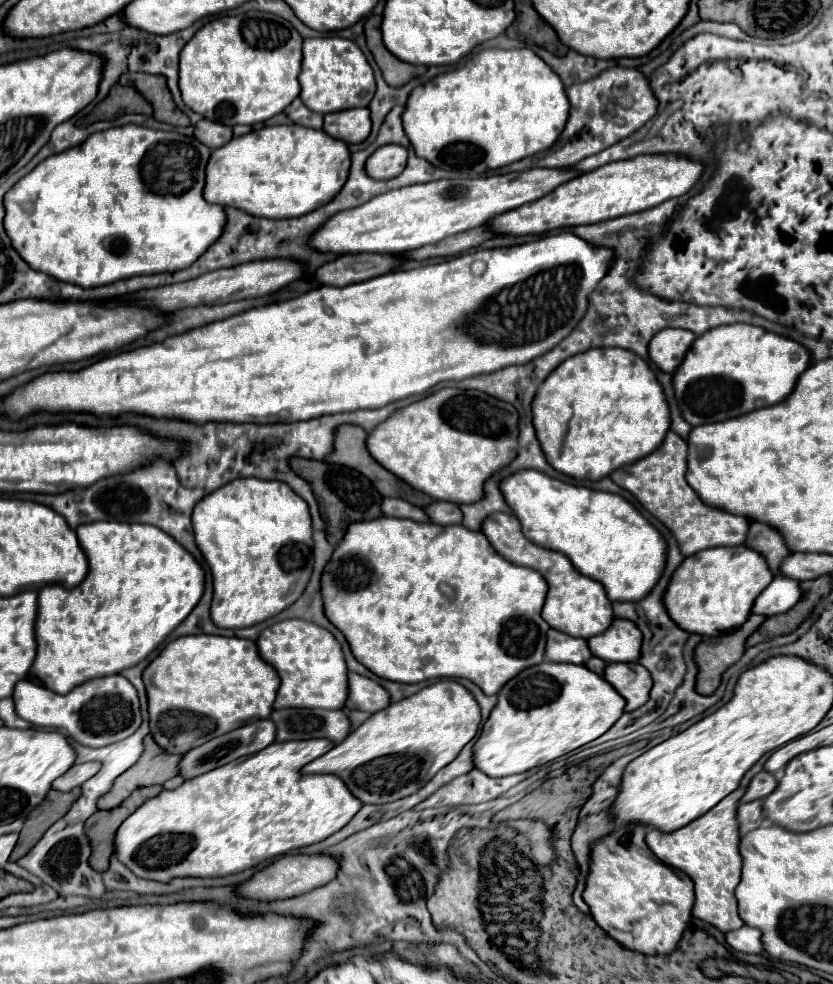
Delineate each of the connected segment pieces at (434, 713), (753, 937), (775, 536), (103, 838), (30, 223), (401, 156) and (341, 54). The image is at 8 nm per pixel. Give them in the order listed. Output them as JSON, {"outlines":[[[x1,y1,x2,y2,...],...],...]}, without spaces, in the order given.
{"outlines":[[[439,680,417,694,393,702,389,708,375,712,371,718,367,718,357,730,351,732,341,744,335,744,333,750,319,756,317,760,309,762,301,772,303,774,335,774,339,776,351,794,359,798,363,804,387,804,395,802,399,798,411,796,417,792,423,784,427,784,441,768,445,768,449,762,453,762,463,746,477,734,477,728,481,724,481,708,473,694,461,686,455,680]],[[741,926,739,930,733,930,727,934,729,946,733,946,739,952,745,954,763,954,763,942,761,932,751,926]],[[763,522,751,524,749,542,745,542,745,546,761,552,767,558,767,564,769,564,769,568,775,576,779,576,783,560,791,554,787,544,785,544,785,538,781,536,781,532,775,530,773,526,769,526,769,524,763,524]],[[145,786,137,788,121,806,113,810,97,810,87,822,85,832,89,840,93,840,93,856,89,858,89,864,97,872,105,872,109,868,109,858,113,856,115,848,115,834,117,828,149,798,157,796,163,790,163,786]],[[125,124,117,128,109,128,103,132,91,134,83,144,69,148,57,156,49,156,43,160,35,170,31,170,27,176,23,176,7,194,5,194,5,230,9,232,9,238,13,240,13,246,25,256,25,262,31,268,37,268,39,272,45,272,61,282,77,284,83,288,103,286,121,278,131,276,143,276,143,274,165,274,165,272,177,272,181,268,189,268,201,252,209,250,215,240,221,238,221,232,225,228,225,210,223,206,209,204,203,198,203,186,205,186,205,168,211,158,211,148,201,144,195,136,183,136,177,132,163,132,163,130,151,130,147,126,139,124]],[[385,144,377,148,367,160,367,174,375,180,395,178,405,170,407,164,407,148,399,144]],[[307,38,303,42,303,68,301,68,301,94,303,104,319,114,341,112,349,108,369,106,375,94,375,76,361,48,347,38]]]}

